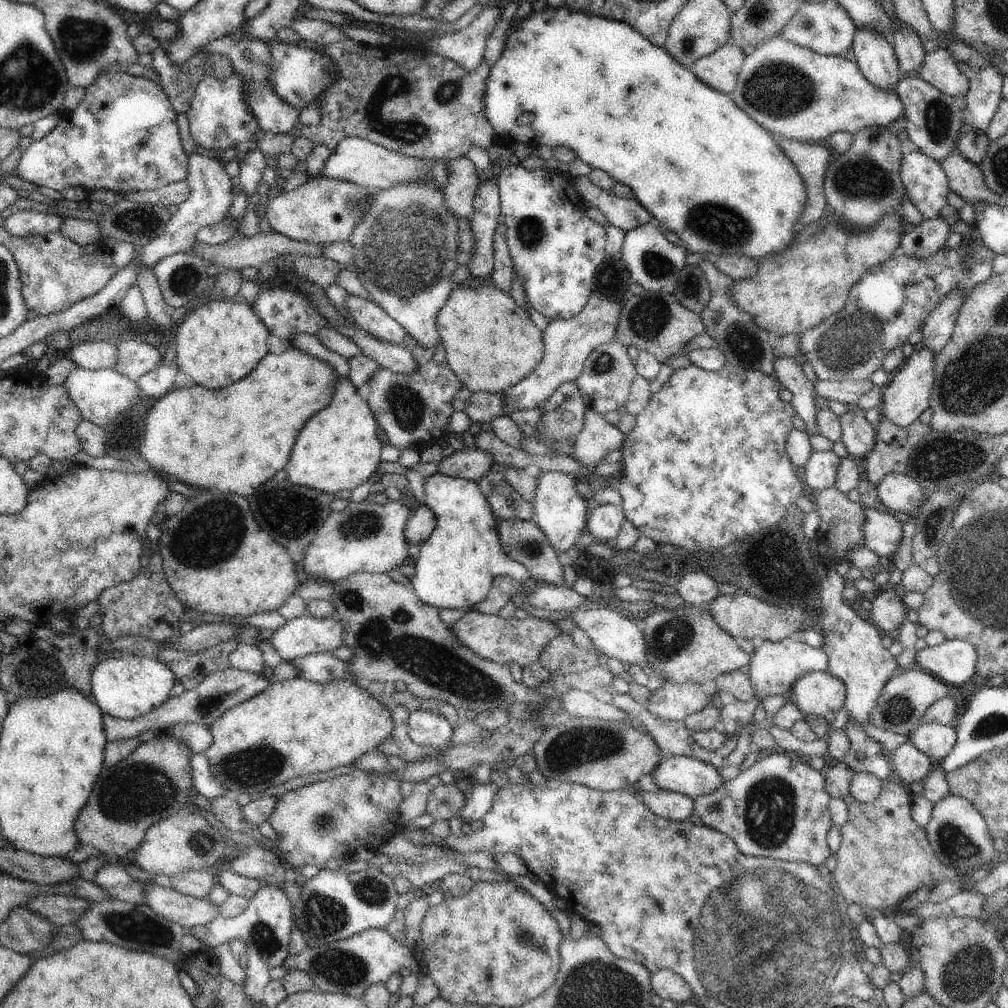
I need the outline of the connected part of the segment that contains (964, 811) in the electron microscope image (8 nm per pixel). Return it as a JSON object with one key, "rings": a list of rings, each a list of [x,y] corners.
{"rings":[[[948,793],[941,801],[935,802],[925,831],[932,850],[946,866],[974,873],[980,868],[995,868],[1002,860],[1001,852],[993,847],[993,838],[984,817],[961,795]]]}

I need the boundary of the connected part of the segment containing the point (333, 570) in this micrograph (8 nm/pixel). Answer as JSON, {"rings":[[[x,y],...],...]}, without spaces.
{"rings":[[[364,500],[359,504],[348,504],[343,511],[334,512],[326,520],[301,564],[309,578],[325,578],[334,583],[360,571],[390,572],[409,561],[405,526],[410,517],[410,508],[400,501],[371,503]]]}

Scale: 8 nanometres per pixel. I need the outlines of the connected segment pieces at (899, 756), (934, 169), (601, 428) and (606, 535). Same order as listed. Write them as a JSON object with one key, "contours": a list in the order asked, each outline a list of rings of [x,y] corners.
{"contours":[[[[911,739],[895,750],[890,763],[894,778],[906,785],[923,781],[937,764],[927,754],[918,750]]],[[[908,146],[901,156],[901,167],[899,170],[900,180],[902,181],[906,196],[912,204],[920,211],[924,220],[933,219],[938,216],[940,209],[946,205],[949,189],[946,172],[942,165],[931,156],[922,154],[920,150]]],[[[588,408],[583,427],[576,436],[575,454],[572,457],[595,468],[606,454],[620,448],[624,439],[625,434],[616,425],[608,423],[603,414]]],[[[604,504],[594,509],[586,521],[585,534],[596,542],[617,538],[625,512],[622,505]]]]}

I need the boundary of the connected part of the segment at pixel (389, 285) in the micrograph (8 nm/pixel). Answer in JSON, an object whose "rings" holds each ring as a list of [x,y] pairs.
{"rings":[[[426,179],[398,183],[387,189],[378,189],[375,193],[371,194],[371,197],[367,198],[365,206],[367,207],[365,213],[359,218],[359,221],[353,228],[352,234],[346,240],[352,245],[351,264],[348,266],[350,266],[350,270],[355,276],[358,277],[361,285],[364,286],[364,290],[366,290],[369,295],[369,299],[374,301],[378,306],[381,306],[396,322],[398,322],[398,324],[401,324],[406,329],[407,334],[413,339],[416,339],[420,346],[425,349],[430,349],[441,341],[441,334],[437,329],[437,316],[455,287],[451,275],[454,274],[454,270],[460,265],[456,260],[460,252],[459,246],[461,243],[461,234],[458,233],[460,222],[459,216],[456,216],[447,207],[444,190],[437,187],[434,181],[427,181]]]}

